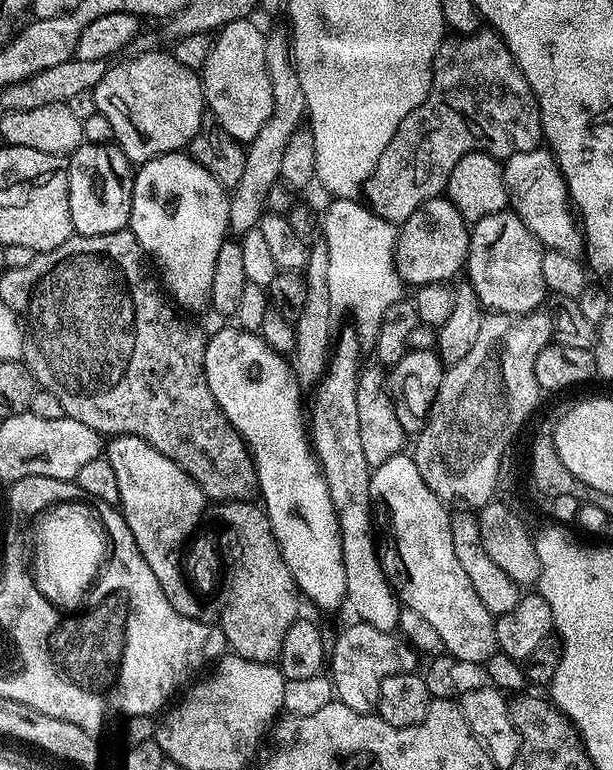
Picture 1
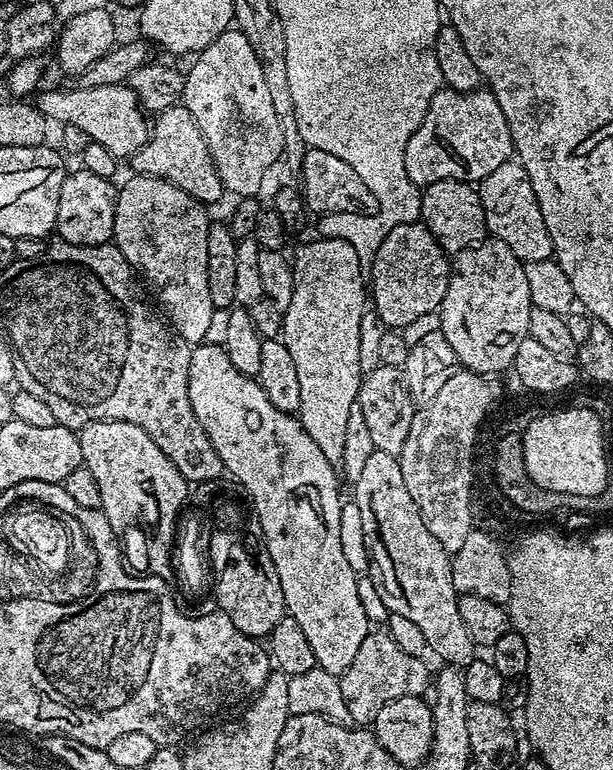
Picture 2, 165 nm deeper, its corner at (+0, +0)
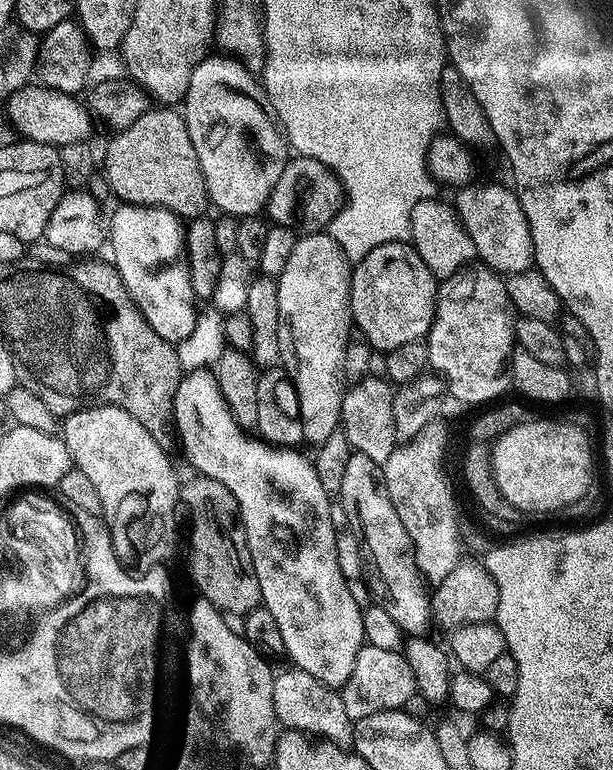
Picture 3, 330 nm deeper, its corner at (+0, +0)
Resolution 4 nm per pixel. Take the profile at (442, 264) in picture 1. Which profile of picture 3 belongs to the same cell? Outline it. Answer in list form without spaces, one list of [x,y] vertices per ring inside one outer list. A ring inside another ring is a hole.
[[[399,240],[374,246],[374,250],[370,250],[370,254],[355,261],[352,268],[352,285],[350,286],[352,323],[373,350],[387,354],[398,346],[406,346],[406,342],[424,340],[427,337],[432,320],[436,316],[437,291],[436,275],[429,270],[426,262],[422,262],[422,258],[418,258],[418,250],[414,250],[411,243]]]

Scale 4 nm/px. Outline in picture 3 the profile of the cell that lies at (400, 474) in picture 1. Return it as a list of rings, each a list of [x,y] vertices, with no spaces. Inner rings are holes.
[[[353,452],[346,462],[346,474],[342,474],[342,490],[338,493],[338,500],[344,503],[346,511],[356,515],[368,560],[384,583],[384,592],[377,594],[375,603],[385,608],[404,634],[427,633],[432,620],[432,606],[429,593],[424,593],[426,581],[416,565],[410,534],[406,526],[402,526],[402,518],[398,518],[398,510],[394,510],[388,491],[384,489],[381,465],[366,458],[366,454]]]

